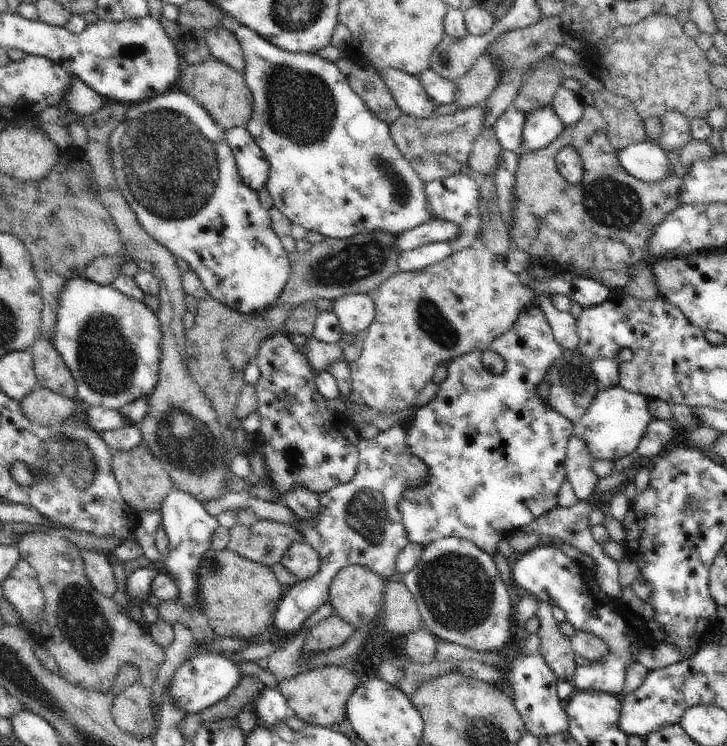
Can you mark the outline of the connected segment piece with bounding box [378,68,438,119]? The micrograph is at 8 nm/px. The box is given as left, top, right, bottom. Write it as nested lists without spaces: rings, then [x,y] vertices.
[[[384,68],[378,70],[382,80],[386,82],[388,90],[392,92],[398,108],[404,115],[416,118],[432,117],[436,112],[434,100],[430,100],[426,90],[420,86],[418,77],[410,76],[407,72],[396,68]]]

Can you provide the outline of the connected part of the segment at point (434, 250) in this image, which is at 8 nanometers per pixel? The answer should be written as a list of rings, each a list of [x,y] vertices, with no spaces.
[[[438,241],[413,248],[400,254],[398,258],[399,272],[416,272],[427,266],[442,262],[444,258],[454,253],[448,241]]]

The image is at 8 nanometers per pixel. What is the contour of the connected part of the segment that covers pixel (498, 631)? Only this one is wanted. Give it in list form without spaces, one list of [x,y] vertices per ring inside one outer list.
[[[448,537],[425,545],[418,564],[405,574],[404,582],[414,596],[420,611],[422,627],[435,637],[448,642],[455,642],[478,652],[500,651],[514,639],[514,617],[512,601],[508,588],[500,578],[494,555],[484,552],[469,540]]]

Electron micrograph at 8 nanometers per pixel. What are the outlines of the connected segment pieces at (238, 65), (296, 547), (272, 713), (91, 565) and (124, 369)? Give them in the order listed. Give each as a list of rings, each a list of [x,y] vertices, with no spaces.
[[[218,25],[207,31],[205,41],[211,57],[218,58],[240,72],[245,72],[243,50],[234,32]]]
[[[304,541],[292,544],[281,558],[281,564],[300,581],[312,578],[320,570],[320,554]]]
[[[266,686],[260,692],[260,698],[254,700],[254,712],[258,720],[257,726],[262,728],[274,728],[293,714],[281,691]]]
[[[80,548],[79,553],[85,562],[85,573],[90,584],[104,596],[113,598],[116,592],[116,580],[112,558],[96,550],[86,550],[86,548]]]
[[[82,276],[68,278],[58,296],[56,330],[52,344],[76,380],[82,406],[103,406],[118,410],[139,398],[148,397],[159,381],[162,356],[162,329],[157,314],[112,285],[102,285]]]

